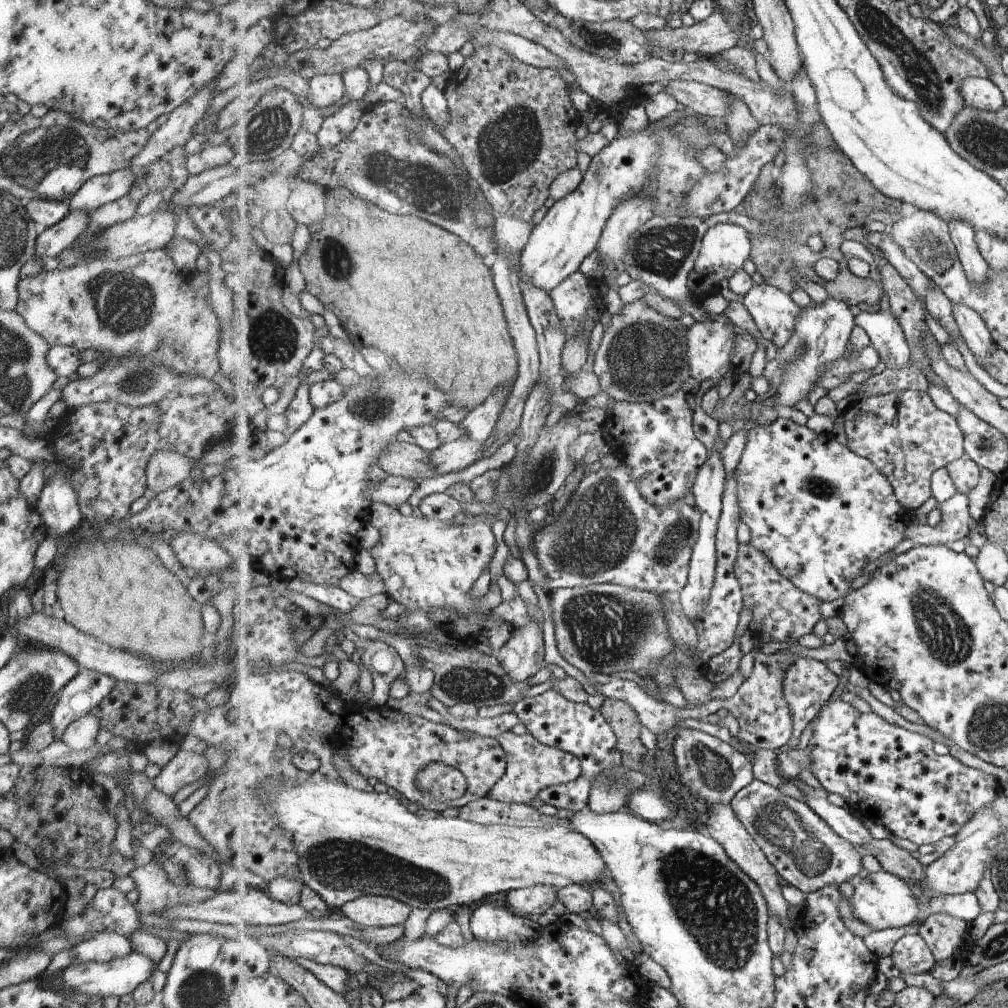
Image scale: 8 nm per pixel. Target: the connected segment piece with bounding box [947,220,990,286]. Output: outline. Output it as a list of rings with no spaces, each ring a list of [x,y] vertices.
[[[947,220],[949,223],[949,232],[951,234],[953,244],[960,262],[962,263],[965,273],[968,274],[969,280],[977,286],[983,286],[989,282],[989,266],[985,262],[985,258],[977,248],[975,242],[975,228],[971,222],[965,220]]]

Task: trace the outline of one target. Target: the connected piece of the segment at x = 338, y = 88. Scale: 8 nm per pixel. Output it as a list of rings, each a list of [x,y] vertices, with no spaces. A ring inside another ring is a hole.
[[[339,74],[317,75],[309,83],[308,100],[315,107],[331,106],[346,94],[345,80]]]

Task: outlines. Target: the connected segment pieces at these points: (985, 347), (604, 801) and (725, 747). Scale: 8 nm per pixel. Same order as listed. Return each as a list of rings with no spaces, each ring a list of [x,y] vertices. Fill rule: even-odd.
[[[954,303],[953,316],[959,327],[965,345],[976,358],[978,364],[991,364],[991,352],[995,340],[985,320],[967,304]]]
[[[624,765],[607,768],[593,782],[588,808],[597,814],[618,812],[625,804],[628,805],[631,794],[639,790],[635,790],[627,780],[627,769]]]
[[[680,724],[670,741],[674,749],[673,757],[677,772],[696,801],[704,801],[708,806],[718,802],[732,805],[735,796],[756,780],[751,755],[735,750],[721,738],[715,738],[703,730],[685,728]]]

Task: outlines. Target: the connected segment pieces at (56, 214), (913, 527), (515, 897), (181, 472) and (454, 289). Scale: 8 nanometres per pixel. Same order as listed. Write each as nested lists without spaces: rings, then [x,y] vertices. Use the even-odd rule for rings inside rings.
[[[38,196],[29,200],[24,210],[34,225],[34,231],[39,234],[65,218],[68,214],[68,205],[65,202],[51,201]]]
[[[958,492],[947,502],[941,503],[942,519],[936,527],[927,526],[918,522],[909,522],[908,531],[905,532],[903,546],[897,546],[892,552],[887,552],[877,560],[876,568],[881,568],[887,560],[900,556],[905,548],[925,545],[941,545],[968,538],[971,530],[979,523],[973,519],[970,512],[970,496]]]
[[[544,885],[526,887],[509,893],[506,901],[513,913],[535,919],[539,915],[545,915],[559,901],[558,891]]]
[[[157,450],[145,466],[146,488],[157,495],[187,480],[194,467],[202,468],[203,466],[204,462],[195,462],[177,452]]]
[[[335,188],[328,191],[327,212],[323,220],[308,226],[313,234],[313,240],[309,244],[309,250],[301,256],[298,265],[306,281],[306,291],[313,294],[323,302],[323,306],[332,311],[341,321],[342,326],[349,332],[354,342],[363,342],[365,346],[377,346],[381,352],[391,354],[403,368],[411,368],[409,372],[419,372],[425,378],[429,378],[431,383],[445,392],[451,398],[450,405],[455,407],[467,408],[473,411],[477,406],[485,403],[497,387],[507,386],[513,388],[513,383],[517,380],[517,350],[513,344],[513,338],[509,334],[509,324],[503,314],[503,306],[493,282],[493,274],[489,266],[483,262],[484,256],[469,243],[464,242],[459,236],[428,222],[426,219],[416,215],[399,215],[398,213],[388,212],[381,208],[377,203],[365,201],[356,196],[347,188]]]

